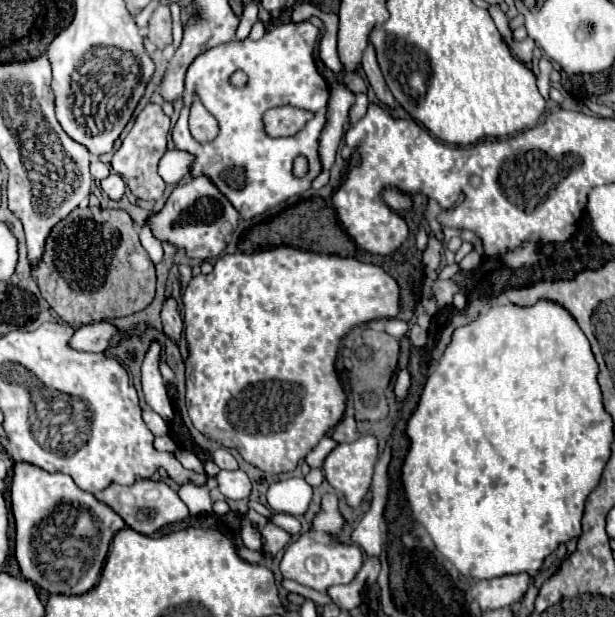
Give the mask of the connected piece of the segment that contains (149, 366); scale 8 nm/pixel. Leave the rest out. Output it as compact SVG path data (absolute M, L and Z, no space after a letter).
M152 340L142 362L142 390L146 396L146 404L154 412L158 412L166 422L170 422L174 412L172 412L172 404L168 398L164 378L160 374L160 350L162 350L160 342Z

